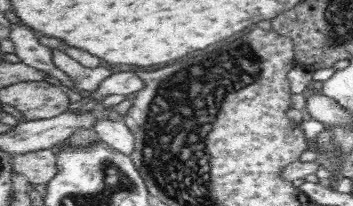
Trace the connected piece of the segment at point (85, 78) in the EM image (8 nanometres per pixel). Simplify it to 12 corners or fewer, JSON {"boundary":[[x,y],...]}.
{"boundary":[[60,51],[52,62],[70,77],[77,89],[96,90],[116,70],[84,67]]}

